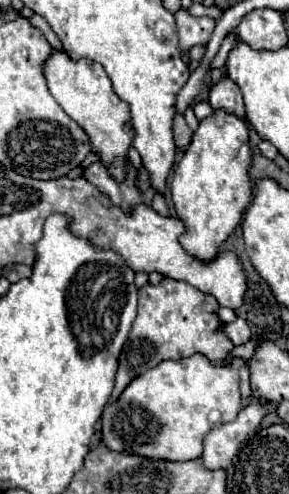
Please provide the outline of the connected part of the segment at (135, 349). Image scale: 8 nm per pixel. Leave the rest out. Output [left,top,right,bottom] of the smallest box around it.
[111,277,235,401]

